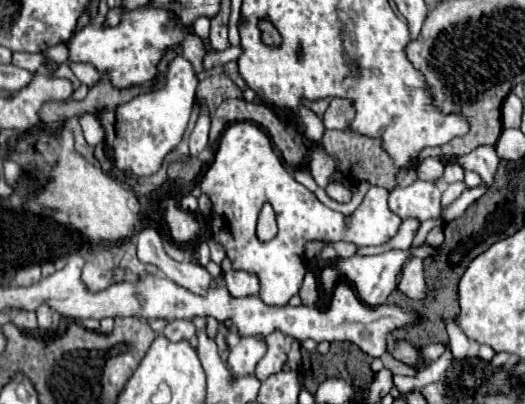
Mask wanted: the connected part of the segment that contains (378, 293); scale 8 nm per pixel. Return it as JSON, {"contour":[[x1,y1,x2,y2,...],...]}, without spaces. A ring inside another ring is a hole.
{"contour":[[388,251,388,253,380,253,380,255,372,255,372,257,358,257,358,255,352,255,348,259,338,259,334,265,328,265,320,271,320,281,322,281,322,289,324,293,328,295,332,291,332,281,338,281,338,279,348,279,358,297,370,305,370,307,376,307,376,305,382,305,386,303,388,295,398,287,398,275,404,267,404,263,408,261,412,253,410,251]]}

